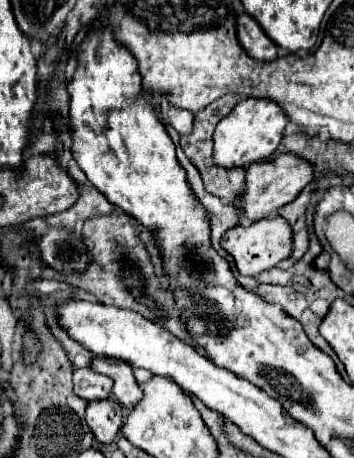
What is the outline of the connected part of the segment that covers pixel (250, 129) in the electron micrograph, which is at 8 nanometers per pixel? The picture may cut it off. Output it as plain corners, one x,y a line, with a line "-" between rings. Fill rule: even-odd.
242,99
232,109
232,113
228,113
228,117
224,117
216,125
216,131
214,131
216,165
220,165
224,169
234,169
234,167
246,169
254,161
268,159
276,151
276,147
284,135
286,123
288,123
288,119
278,103
268,101
268,99

